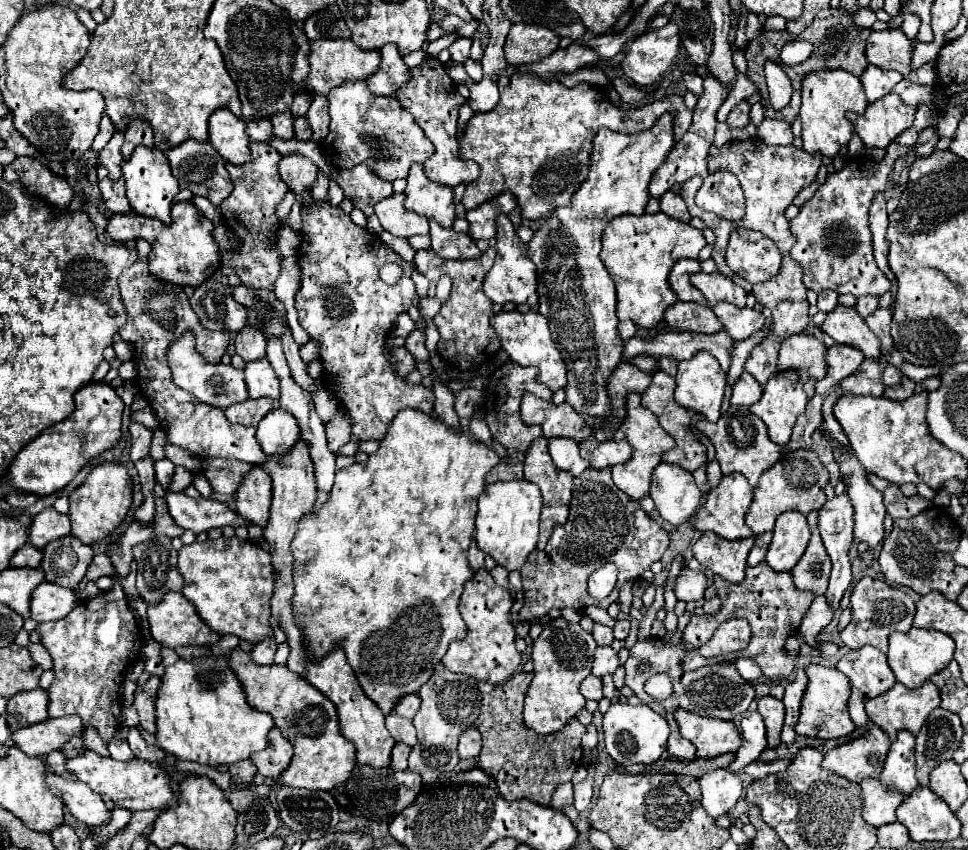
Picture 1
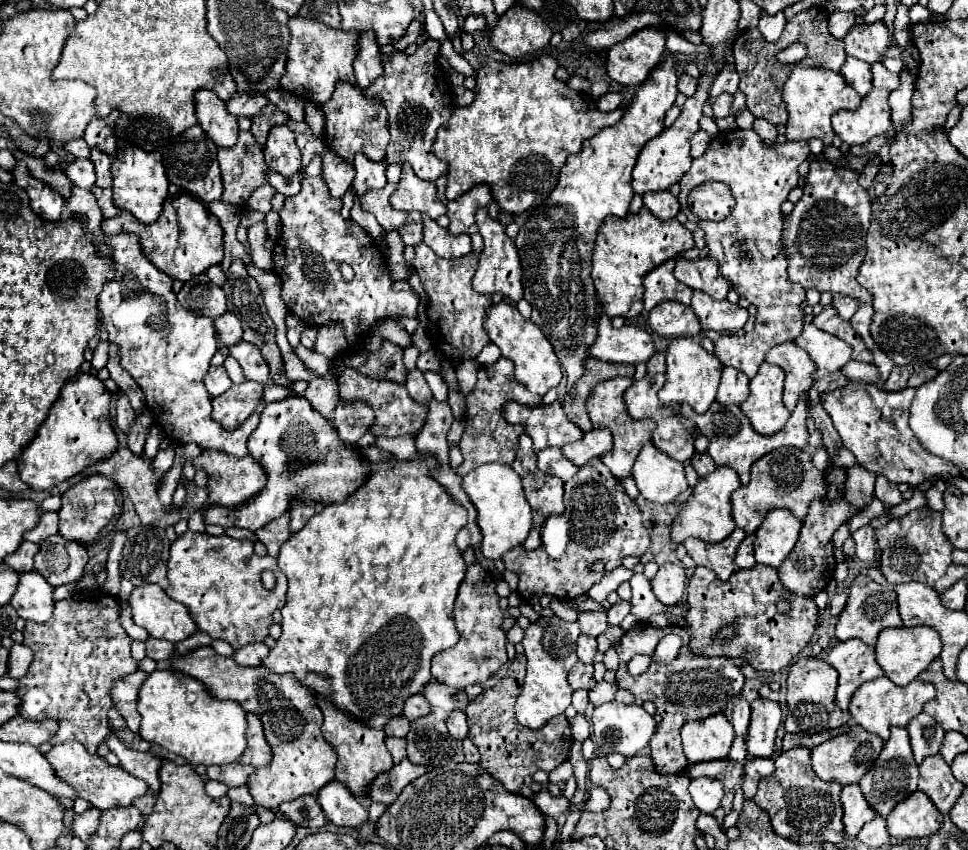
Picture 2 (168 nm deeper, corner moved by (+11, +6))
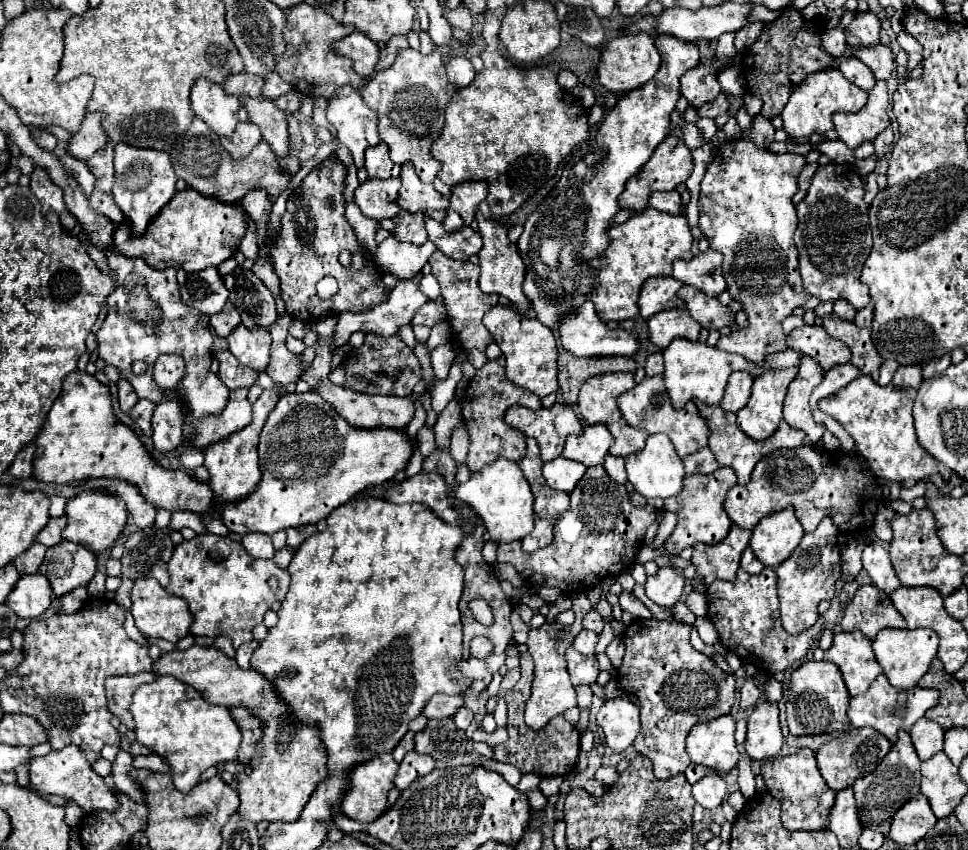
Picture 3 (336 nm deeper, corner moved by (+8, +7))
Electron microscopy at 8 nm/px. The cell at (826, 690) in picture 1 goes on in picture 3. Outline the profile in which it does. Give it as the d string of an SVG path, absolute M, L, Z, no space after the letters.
M808 660L798 666L788 682L788 702L786 702L786 720L792 736L806 734L826 734L836 730L848 730L850 720L846 716L848 710L848 694L846 684L842 682L838 666L822 660Z

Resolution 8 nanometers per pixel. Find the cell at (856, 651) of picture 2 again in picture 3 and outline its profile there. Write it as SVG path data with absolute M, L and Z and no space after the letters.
M858 630L834 634L832 646L824 652L824 660L840 668L850 696L862 694L882 674L882 666L872 652L872 642Z

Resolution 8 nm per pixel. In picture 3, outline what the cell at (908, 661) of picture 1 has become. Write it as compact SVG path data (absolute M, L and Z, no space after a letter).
M886 628L874 638L872 648L874 648L878 664L884 668L886 678L896 688L914 688L918 684L918 680L928 672L932 660L938 654L938 634L934 634L934 630L926 630L926 628L918 628L918 630Z

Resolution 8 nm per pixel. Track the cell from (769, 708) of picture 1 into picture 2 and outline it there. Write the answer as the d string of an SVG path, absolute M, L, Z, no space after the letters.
M769 699L751 703L751 723L747 731L747 753L751 757L771 757L781 725L781 707Z

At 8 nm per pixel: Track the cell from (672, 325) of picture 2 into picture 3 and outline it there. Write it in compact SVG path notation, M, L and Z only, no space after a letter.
M672 308L672 310L662 310L654 314L648 320L648 332L650 332L650 340L658 348L666 348L674 338L698 340L700 326L688 314L686 308Z

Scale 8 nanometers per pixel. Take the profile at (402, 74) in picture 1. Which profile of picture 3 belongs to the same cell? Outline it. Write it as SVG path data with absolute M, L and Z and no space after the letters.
M354 30L346 38L338 40L336 42L336 52L342 54L342 56L348 56L354 62L354 70L362 78L370 78L376 72L380 48L364 32Z

